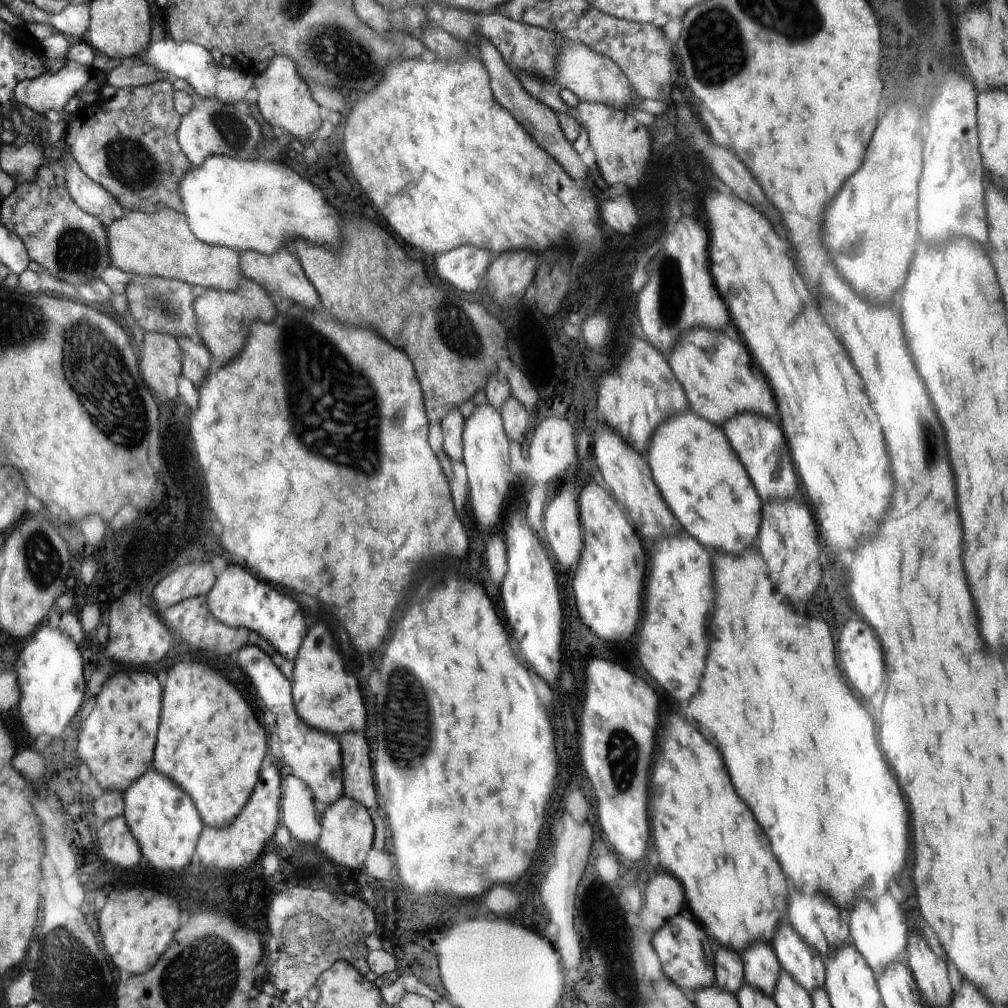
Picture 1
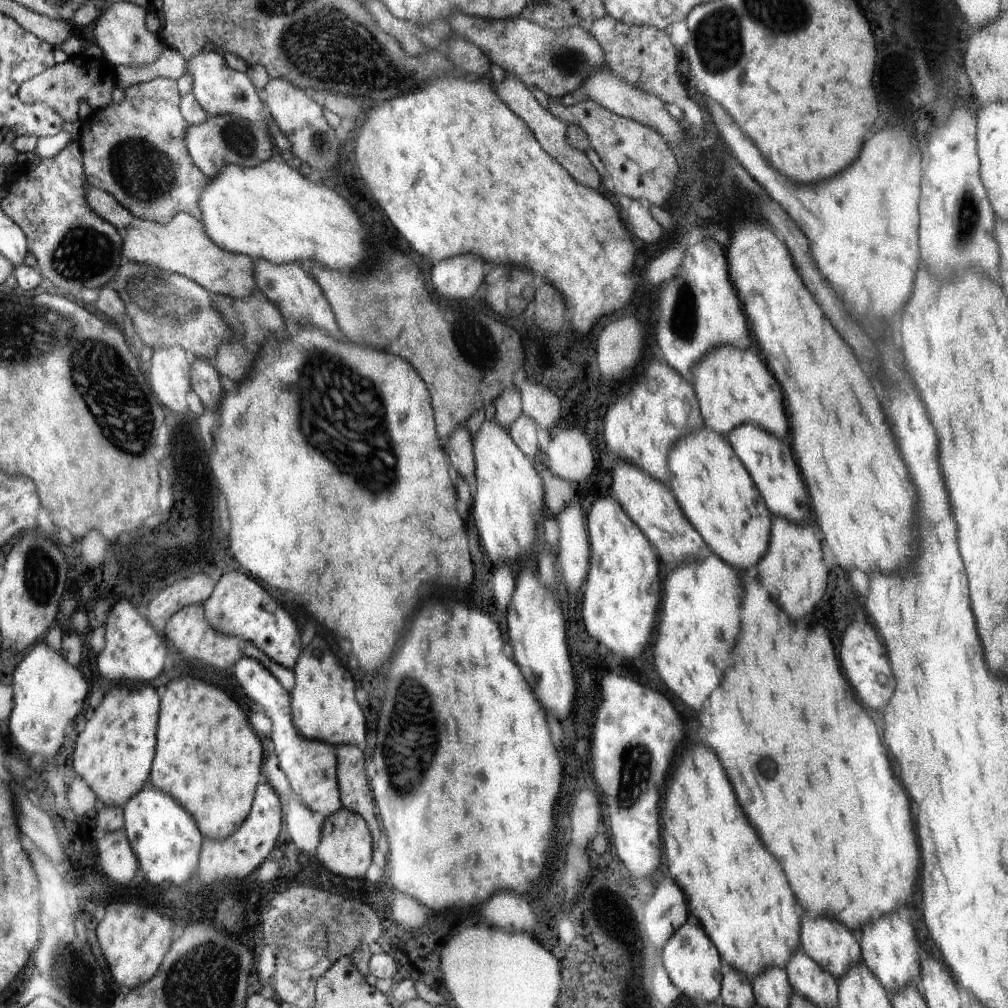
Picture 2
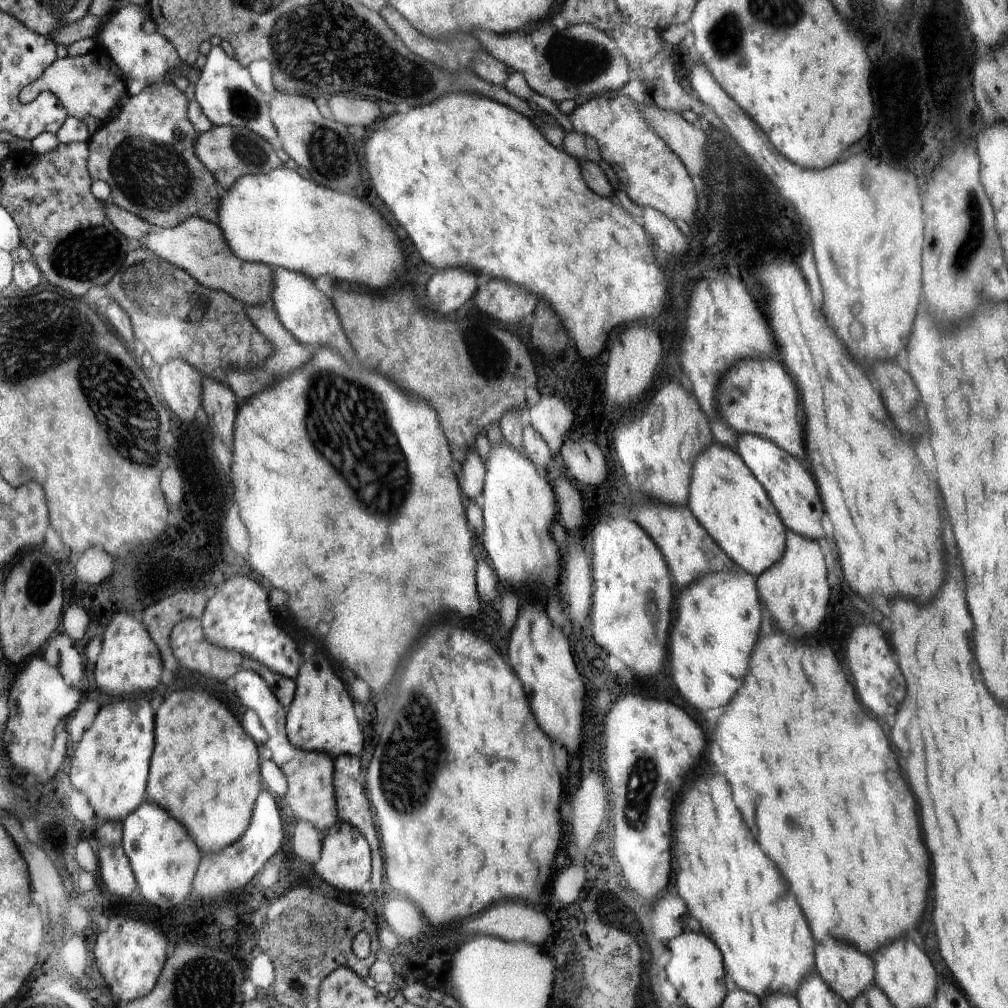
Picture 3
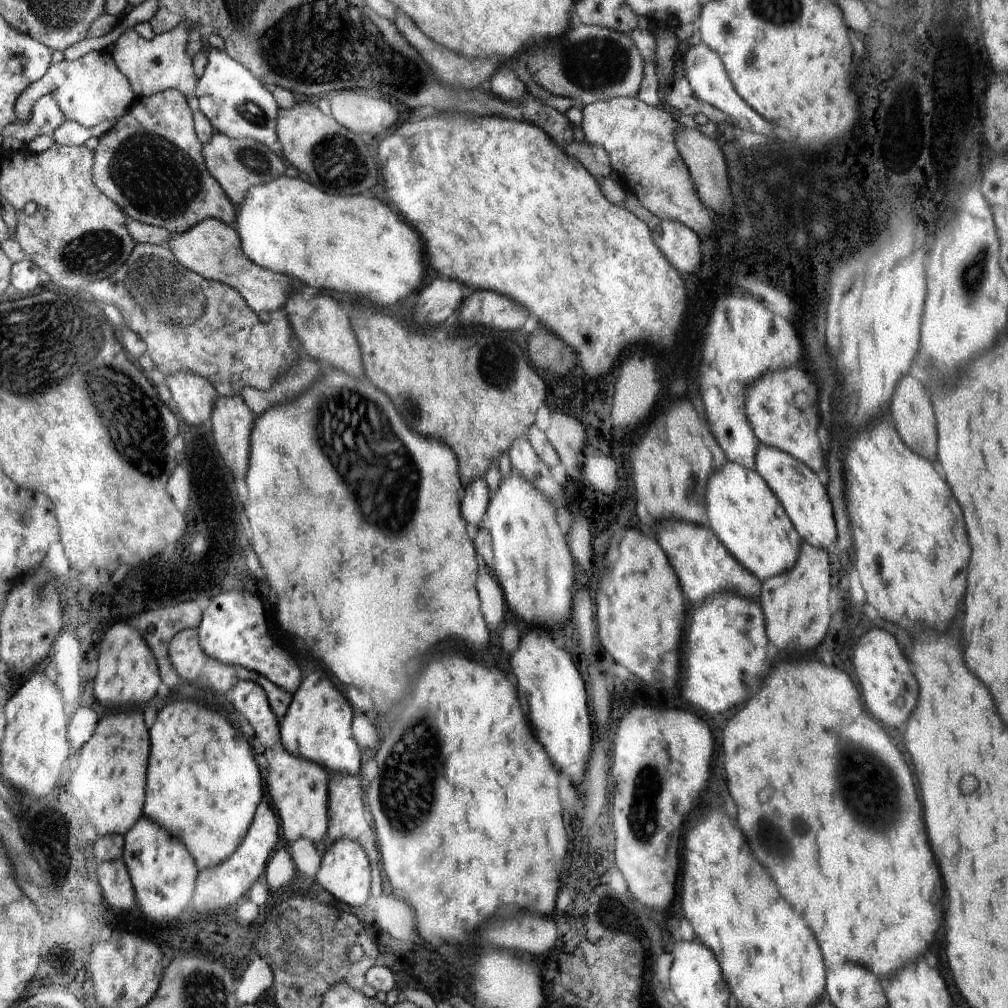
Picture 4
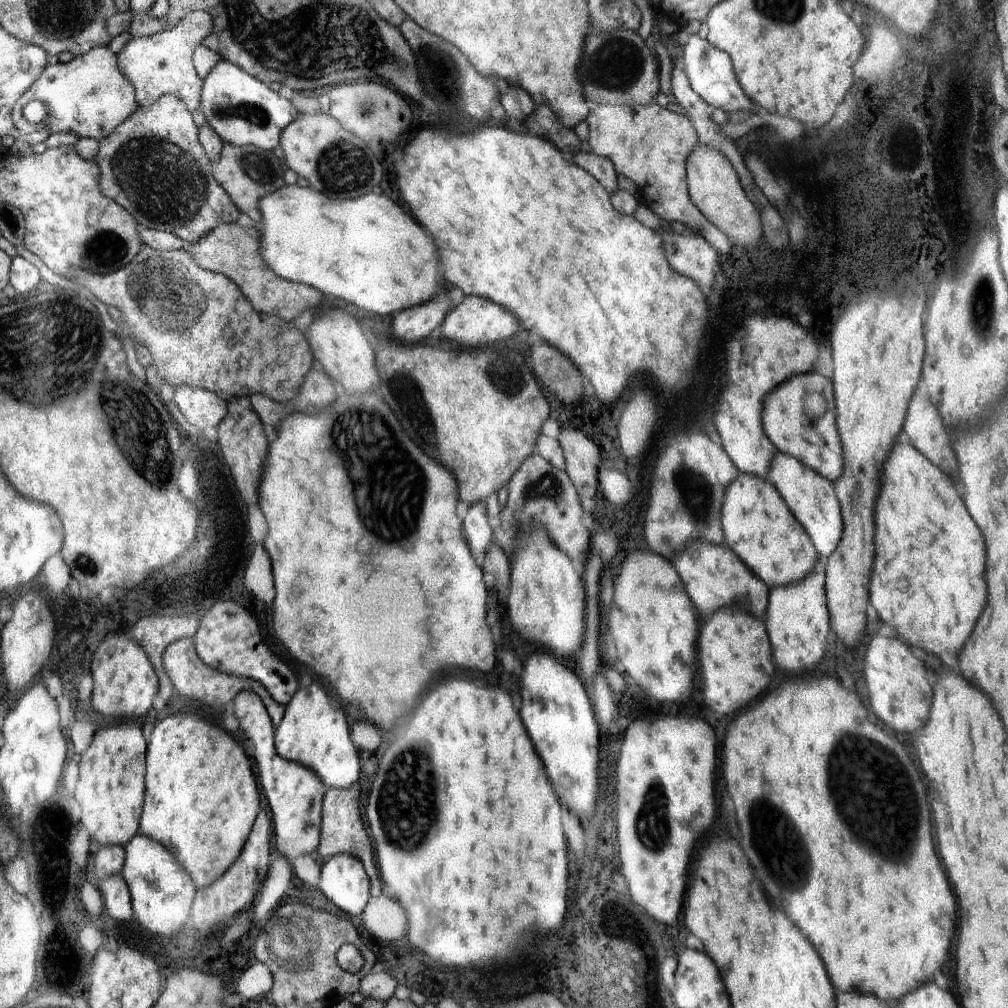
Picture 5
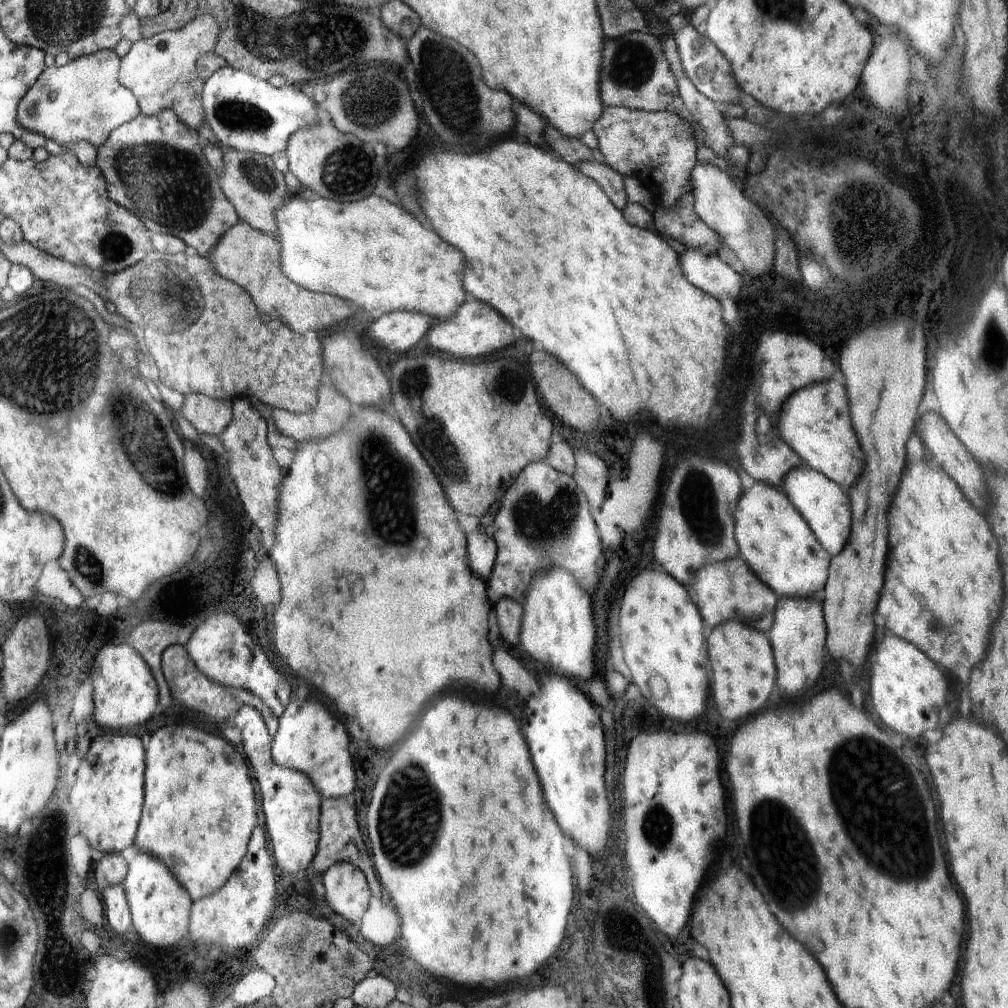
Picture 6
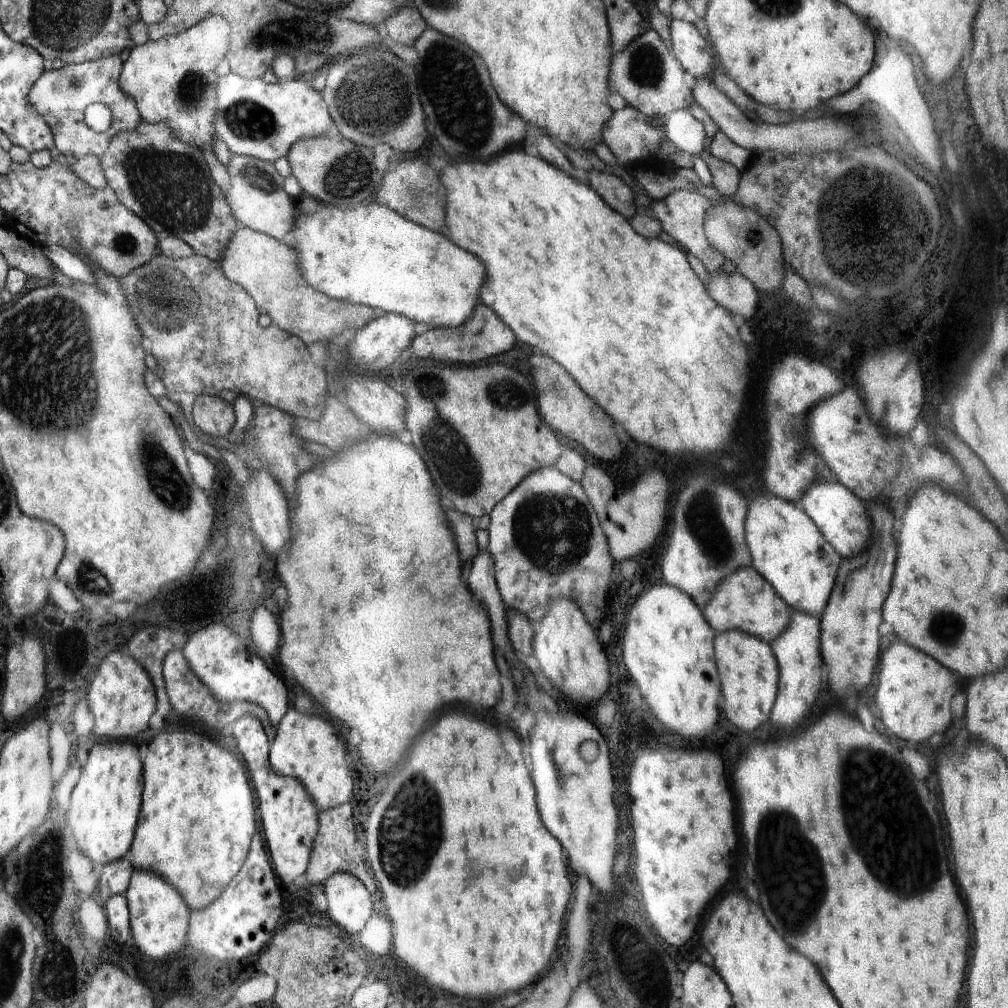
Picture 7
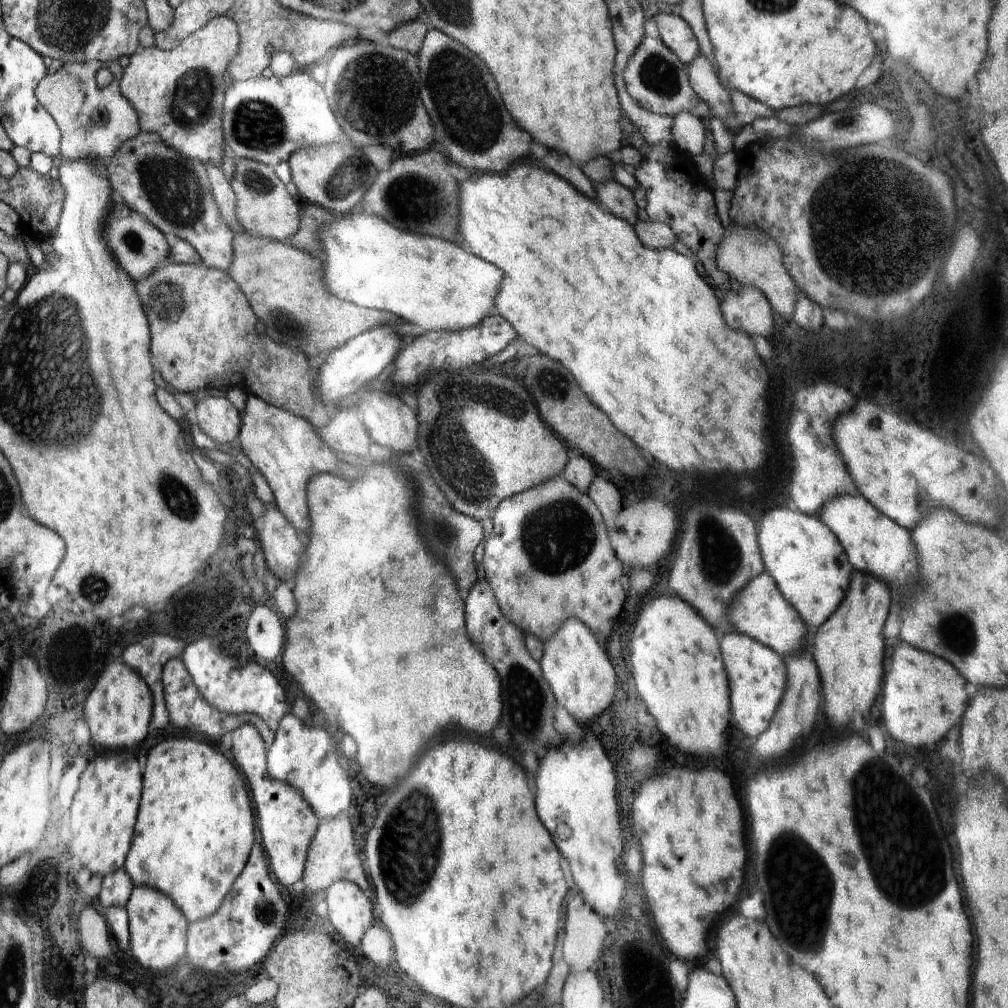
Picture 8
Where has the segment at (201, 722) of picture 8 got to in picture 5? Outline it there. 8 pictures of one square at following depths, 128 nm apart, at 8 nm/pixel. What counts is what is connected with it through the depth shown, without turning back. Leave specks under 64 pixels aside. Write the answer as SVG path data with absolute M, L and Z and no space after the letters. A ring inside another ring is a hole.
M185 638L172 642L164 651L163 663L168 676L170 676L170 680L172 680L174 690L182 694L182 696L209 704L212 708L222 708L224 704L228 704L234 700L238 692L242 692L242 690L254 690L262 698L264 708L268 710L274 728L280 724L284 716L285 706L276 704L276 700L272 698L270 692L264 688L264 684L261 682L256 682L256 680L249 678L240 678L240 676L230 676L224 674L224 672L218 672L218 670L214 670L210 666L206 666L195 652L193 639Z

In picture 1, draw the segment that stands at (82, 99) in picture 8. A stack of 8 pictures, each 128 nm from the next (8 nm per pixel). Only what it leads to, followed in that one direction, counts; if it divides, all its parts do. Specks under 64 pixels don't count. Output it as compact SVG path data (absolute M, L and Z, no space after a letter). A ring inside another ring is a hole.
M68 60L56 74L44 72L37 78L22 80L15 89L16 100L38 115L51 109L61 114L71 98L86 86L93 71Z

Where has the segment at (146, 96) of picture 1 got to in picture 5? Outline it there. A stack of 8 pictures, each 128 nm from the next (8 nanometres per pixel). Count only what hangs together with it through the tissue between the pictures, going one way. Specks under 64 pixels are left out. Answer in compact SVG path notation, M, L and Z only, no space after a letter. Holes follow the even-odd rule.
M163 94L150 108L139 107L106 139L98 141L94 159L102 170L99 184L103 192L116 204L127 209L139 226L175 234L192 244L212 232L218 224L238 222L241 212L212 174L211 162L200 144L199 130L194 124L192 113L174 94Z

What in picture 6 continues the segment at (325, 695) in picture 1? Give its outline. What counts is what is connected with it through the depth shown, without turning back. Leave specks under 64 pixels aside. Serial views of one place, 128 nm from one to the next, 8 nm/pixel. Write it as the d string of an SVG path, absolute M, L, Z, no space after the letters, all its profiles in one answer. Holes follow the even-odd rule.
M293 697L279 717L277 734L273 737L271 748L273 760L279 766L304 772L321 795L321 799L340 799L340 796L348 796L356 788L355 768L348 751L349 744L346 726L329 714L320 702L297 700Z

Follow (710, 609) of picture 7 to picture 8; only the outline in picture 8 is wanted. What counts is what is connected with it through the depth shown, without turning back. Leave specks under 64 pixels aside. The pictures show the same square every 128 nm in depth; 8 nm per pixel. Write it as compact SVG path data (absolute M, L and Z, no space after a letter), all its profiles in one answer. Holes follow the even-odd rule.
M764 572L760 576L754 576L744 590L736 594L734 608L730 612L730 622L738 633L751 636L754 640L761 642L776 651L781 657L794 656L802 648L808 648L808 628L804 626L802 618L796 609L788 604L788 601L778 590L777 584L772 576ZM806 644L806 646L804 646ZM794 652L794 654L792 654Z

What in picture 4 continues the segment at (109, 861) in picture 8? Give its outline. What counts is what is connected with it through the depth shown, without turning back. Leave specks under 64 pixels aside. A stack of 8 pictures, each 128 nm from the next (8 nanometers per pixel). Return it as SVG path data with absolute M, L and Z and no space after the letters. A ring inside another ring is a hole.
M140 710L114 712L100 718L94 736L80 748L78 766L70 776L70 792L84 806L88 814L86 822L96 830L97 837L118 835L124 838L138 823L138 818L142 816L142 806L146 806L144 796L147 796L147 790L144 790L144 780L148 756L150 756L150 732L144 724L144 714Z

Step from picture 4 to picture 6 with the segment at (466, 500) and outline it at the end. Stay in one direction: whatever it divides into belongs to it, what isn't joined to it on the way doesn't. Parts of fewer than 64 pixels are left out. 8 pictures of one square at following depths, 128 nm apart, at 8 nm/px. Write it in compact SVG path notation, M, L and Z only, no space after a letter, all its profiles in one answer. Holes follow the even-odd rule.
M482 530L468 534L468 564L470 568L482 576L484 580L490 579L495 559L498 553L494 538Z

